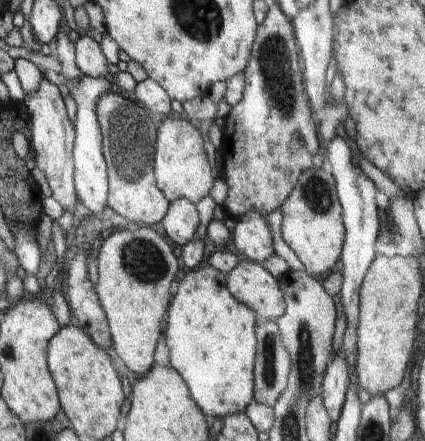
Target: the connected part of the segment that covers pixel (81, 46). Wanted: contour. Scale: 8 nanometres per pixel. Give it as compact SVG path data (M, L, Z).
M87 35L75 42L75 62L82 74L91 78L105 78L108 61L100 49L100 44Z

